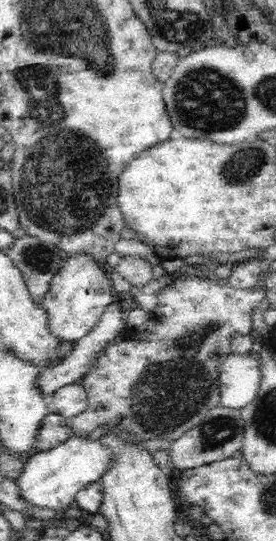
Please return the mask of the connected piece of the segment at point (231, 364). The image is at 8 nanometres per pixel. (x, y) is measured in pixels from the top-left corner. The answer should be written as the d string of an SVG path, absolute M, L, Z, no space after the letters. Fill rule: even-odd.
M229 355L220 365L220 405L241 411L252 403L260 390L260 369L259 359Z

